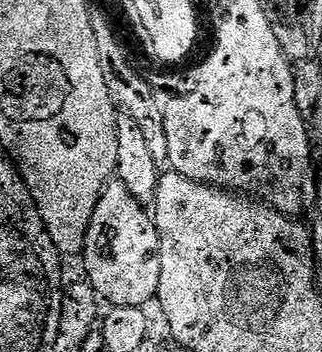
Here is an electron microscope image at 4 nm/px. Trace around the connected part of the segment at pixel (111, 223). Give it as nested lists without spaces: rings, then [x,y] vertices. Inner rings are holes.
[[[120,181],[111,182],[95,207],[93,226],[104,225],[106,247],[102,259],[90,263],[93,287],[115,307],[146,307],[161,290],[160,263],[154,259],[161,248],[162,238],[157,233],[151,212],[137,203]]]

